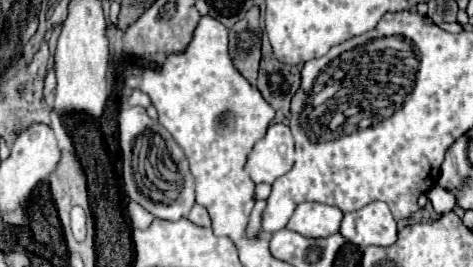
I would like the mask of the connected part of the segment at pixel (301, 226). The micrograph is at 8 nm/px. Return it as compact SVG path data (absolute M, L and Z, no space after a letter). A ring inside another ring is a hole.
M303 202L297 206L287 228L305 238L327 238L339 230L341 220L343 212L339 208L319 202Z

